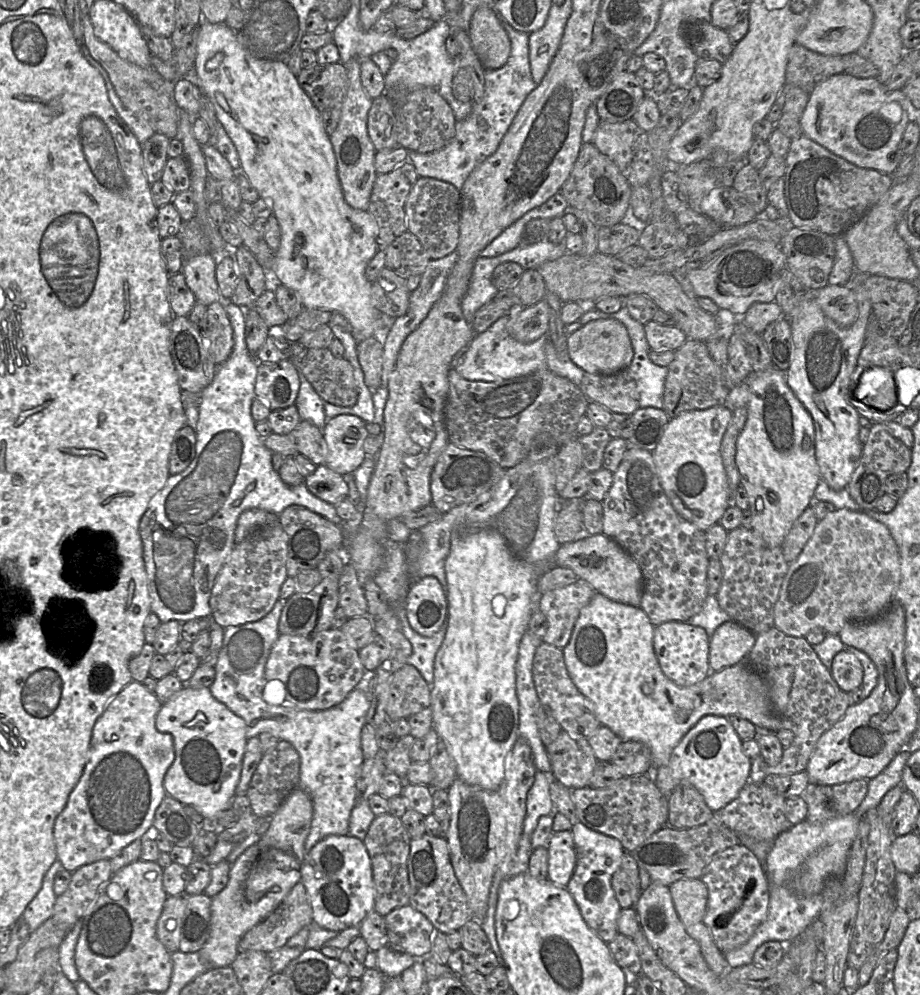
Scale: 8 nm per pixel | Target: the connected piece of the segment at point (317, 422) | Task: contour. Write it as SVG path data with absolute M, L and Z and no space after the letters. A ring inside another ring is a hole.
M298 375L300 384L294 405L301 420L306 420L322 430L328 420L323 407L325 401L318 396L303 375Z

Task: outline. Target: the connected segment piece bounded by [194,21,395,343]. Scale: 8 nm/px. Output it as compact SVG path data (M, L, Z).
M202 21L197 30L197 56L194 67L198 76L198 87L201 94L207 96L212 103L217 119L236 147L241 163L240 172L248 178L250 183L257 190L260 198L263 198L272 209L273 215L278 220L281 228L281 244L279 250L273 254L271 268L267 270L270 280L275 280L277 284L292 289L298 295L304 309L320 309L342 314L350 323L351 333L357 343L371 337L384 339L394 324L395 318L382 314L373 305L373 298L371 295L372 283L369 282L365 276L366 267L377 252L378 226L367 211L355 210L346 203L337 177L336 162L330 139L325 133L318 110L301 88L297 77L289 70L284 62L266 61L253 56L242 46L237 32L229 28L225 23L212 24Z

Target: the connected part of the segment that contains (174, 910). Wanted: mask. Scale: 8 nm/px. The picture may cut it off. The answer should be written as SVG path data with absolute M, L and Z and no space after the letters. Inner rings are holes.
M183 893L168 896L157 921L157 938L170 954L179 950L180 926L185 909L185 895Z

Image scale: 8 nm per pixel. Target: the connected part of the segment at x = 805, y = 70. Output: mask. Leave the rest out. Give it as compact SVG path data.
M794 44L786 66L785 82L810 94L817 84L836 74L877 78L879 71L859 54L822 55Z

